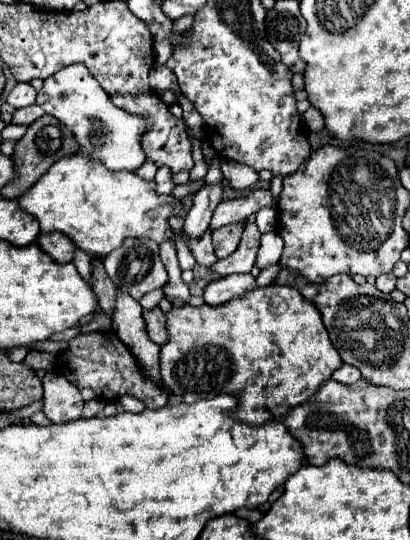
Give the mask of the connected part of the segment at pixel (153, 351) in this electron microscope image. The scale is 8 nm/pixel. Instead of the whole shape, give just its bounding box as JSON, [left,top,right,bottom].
[112,291,160,381]

